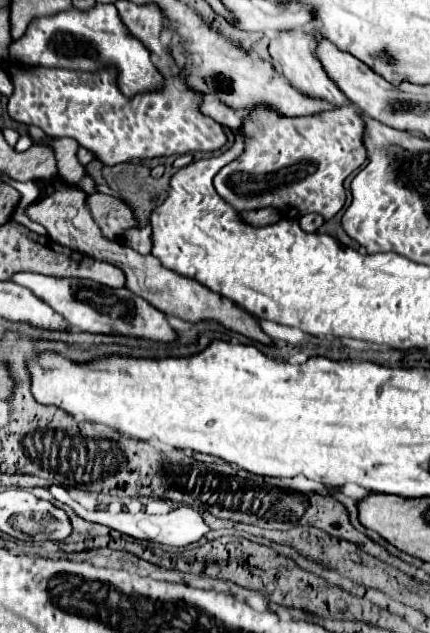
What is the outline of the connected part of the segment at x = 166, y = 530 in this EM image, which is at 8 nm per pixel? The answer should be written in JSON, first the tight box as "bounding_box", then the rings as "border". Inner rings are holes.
{"bounding_box":[53,489,209,547],"border":[[[55,489],[53,497],[55,497],[57,501],[61,501],[61,503],[69,505],[81,519],[91,521],[91,523],[105,525],[105,527],[109,527],[109,529],[115,529],[115,531],[119,531],[119,533],[123,533],[123,535],[129,535],[129,537],[133,537],[133,539],[139,539],[139,541],[153,541],[153,543],[161,543],[161,545],[169,545],[169,547],[185,547],[185,545],[197,543],[197,541],[209,531],[209,527],[203,523],[201,515],[199,515],[195,509],[191,509],[191,507],[177,507],[177,509],[173,509],[173,511],[169,511],[169,513],[163,513],[163,515],[147,515],[145,511],[139,511],[139,513],[135,513],[135,515],[131,515],[131,513],[127,513],[127,511],[121,511],[121,513],[117,513],[117,515],[111,515],[109,511],[87,511],[87,509],[83,509],[83,507],[81,507],[77,501],[73,501],[73,499],[69,497],[69,493],[63,491],[63,489],[59,489],[59,491]]]}

